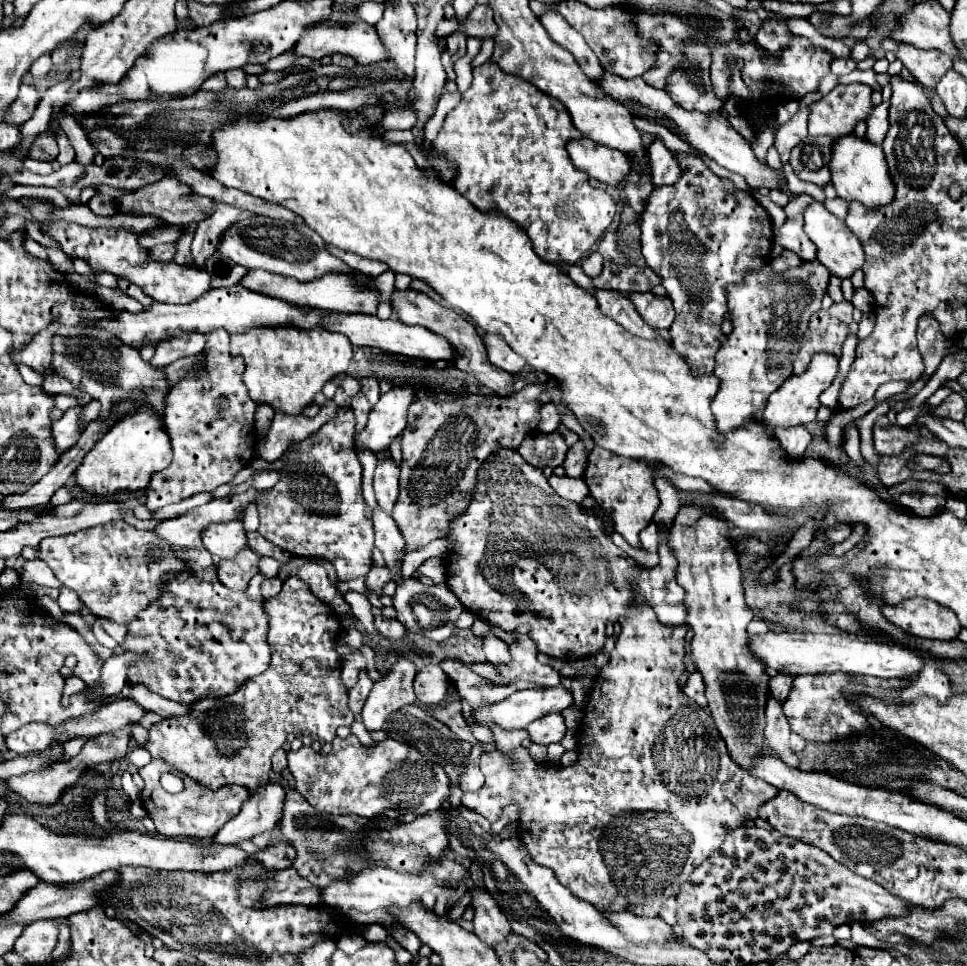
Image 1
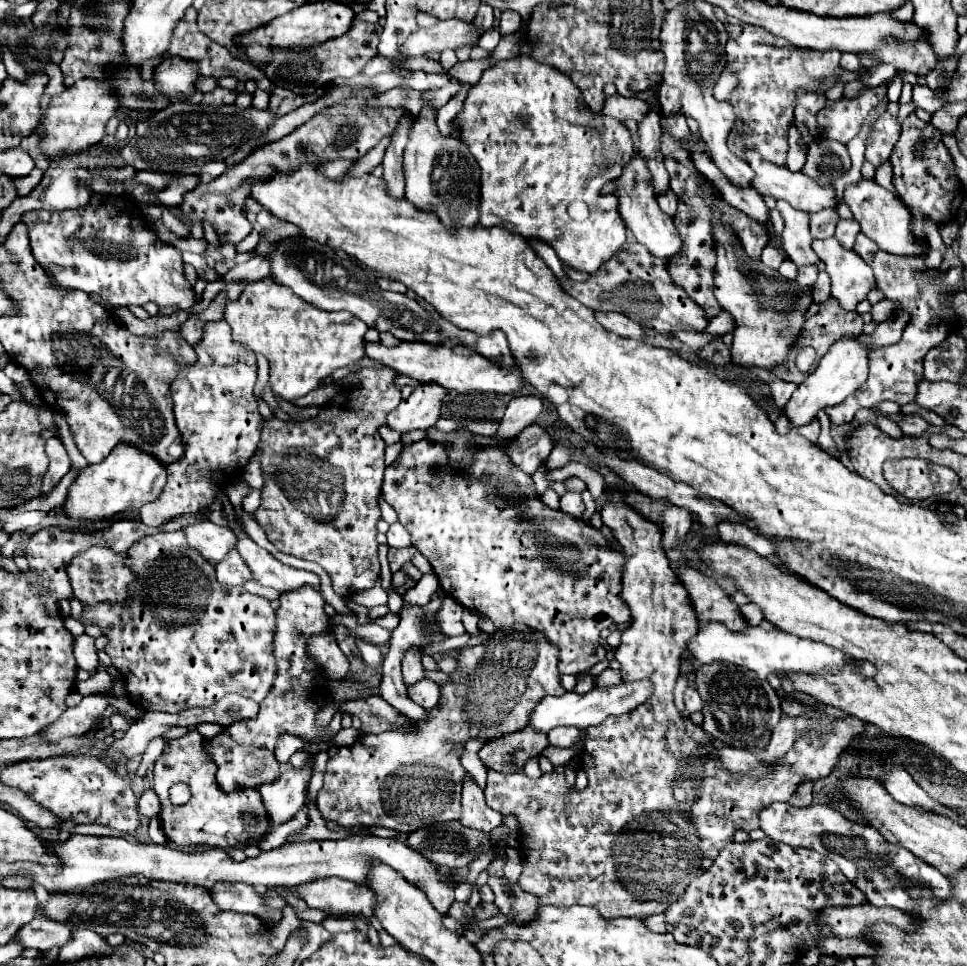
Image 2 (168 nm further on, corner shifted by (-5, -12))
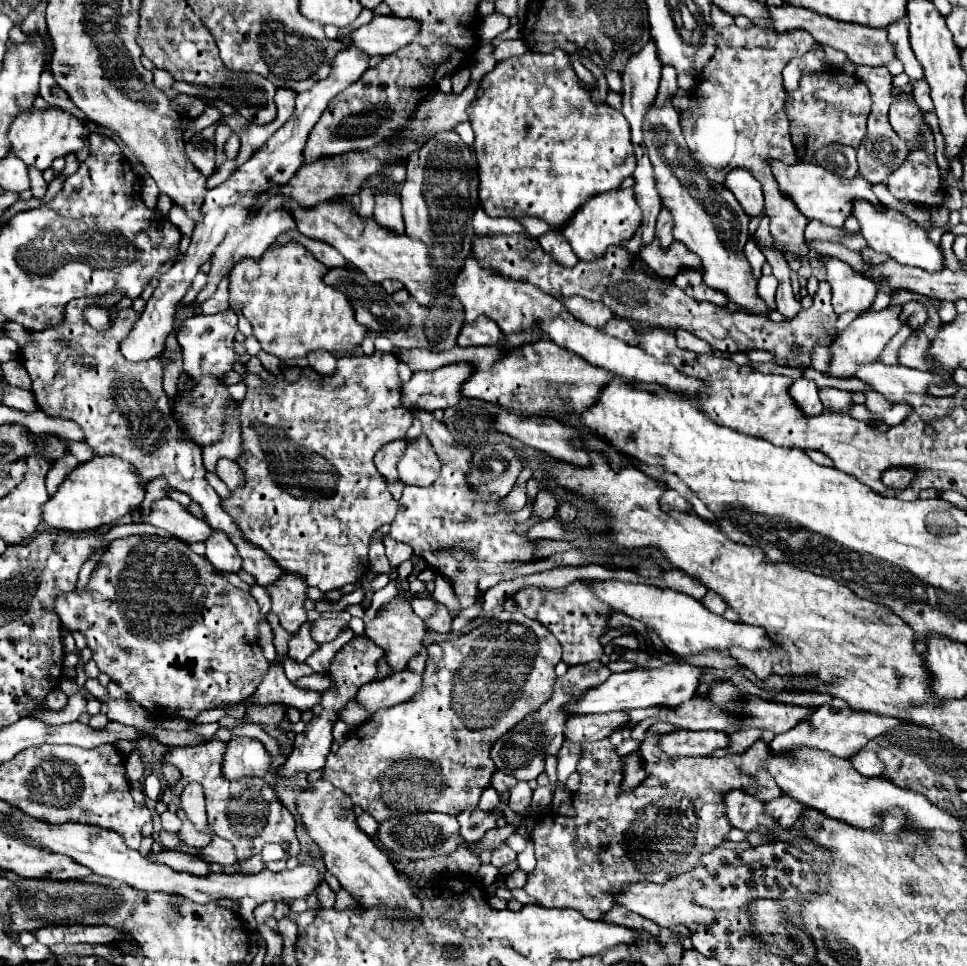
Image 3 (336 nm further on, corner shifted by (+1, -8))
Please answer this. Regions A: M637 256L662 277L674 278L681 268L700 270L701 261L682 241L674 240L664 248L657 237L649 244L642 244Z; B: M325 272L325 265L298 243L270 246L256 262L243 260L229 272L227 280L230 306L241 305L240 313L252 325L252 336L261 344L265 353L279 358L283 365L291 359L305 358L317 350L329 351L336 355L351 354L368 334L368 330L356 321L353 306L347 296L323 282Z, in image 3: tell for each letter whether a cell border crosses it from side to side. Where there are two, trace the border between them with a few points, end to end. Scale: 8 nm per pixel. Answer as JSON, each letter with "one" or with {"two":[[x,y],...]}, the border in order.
{"A":"one","B":"one"}

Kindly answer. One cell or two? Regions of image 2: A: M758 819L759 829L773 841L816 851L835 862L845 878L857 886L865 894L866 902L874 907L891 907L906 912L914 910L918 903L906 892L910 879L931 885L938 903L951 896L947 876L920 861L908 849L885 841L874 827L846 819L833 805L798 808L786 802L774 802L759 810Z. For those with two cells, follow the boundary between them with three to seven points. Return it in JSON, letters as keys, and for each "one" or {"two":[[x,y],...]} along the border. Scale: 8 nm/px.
{"A":"one"}

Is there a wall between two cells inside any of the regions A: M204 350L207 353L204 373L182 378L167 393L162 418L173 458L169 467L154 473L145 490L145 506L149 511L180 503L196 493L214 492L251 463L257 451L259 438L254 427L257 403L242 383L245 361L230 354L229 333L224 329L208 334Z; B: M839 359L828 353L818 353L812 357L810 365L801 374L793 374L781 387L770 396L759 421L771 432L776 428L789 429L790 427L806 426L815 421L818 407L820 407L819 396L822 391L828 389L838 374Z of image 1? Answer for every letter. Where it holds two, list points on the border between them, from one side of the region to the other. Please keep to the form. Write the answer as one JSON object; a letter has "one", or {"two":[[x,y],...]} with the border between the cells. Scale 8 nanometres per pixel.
{"A":"one","B":"one"}

